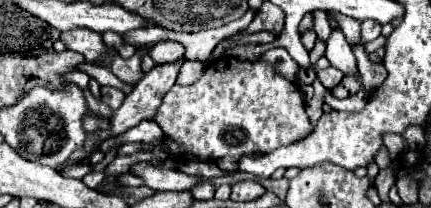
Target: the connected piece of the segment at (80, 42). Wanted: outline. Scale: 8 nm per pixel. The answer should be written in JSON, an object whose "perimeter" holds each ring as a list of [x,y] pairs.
{"perimeter":[[[74,28],[70,32],[62,32],[60,40],[66,44],[68,50],[84,54],[88,62],[98,60],[100,54],[106,50],[106,46],[102,42],[102,36],[98,32],[86,30],[86,28]]]}

